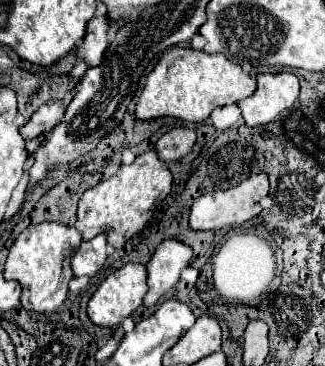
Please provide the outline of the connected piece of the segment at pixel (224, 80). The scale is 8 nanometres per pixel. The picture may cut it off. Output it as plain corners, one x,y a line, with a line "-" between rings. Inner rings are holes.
171,47
163,53
155,69
147,75
145,87
139,95
135,117
157,119
157,117
177,117
183,121
205,121
215,107
237,103
255,91
255,79
247,75
241,65
231,63
221,53
205,53
191,47

